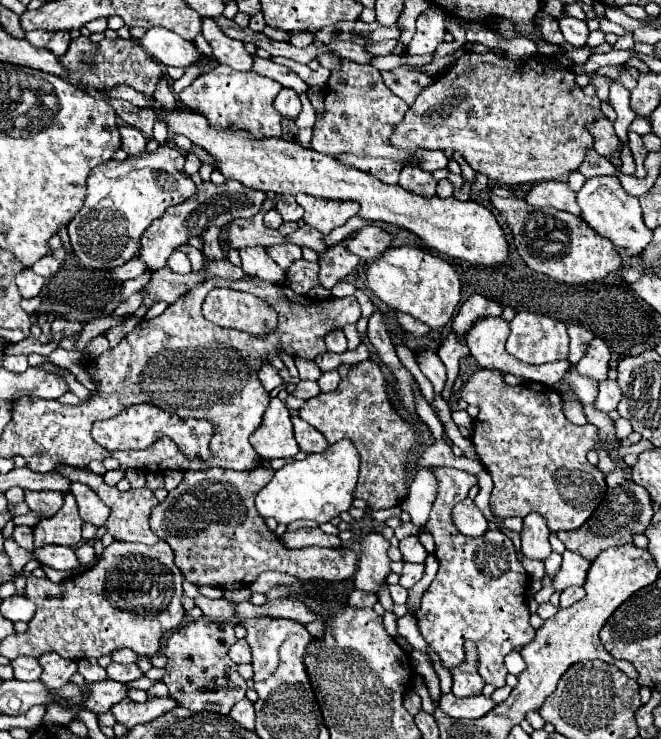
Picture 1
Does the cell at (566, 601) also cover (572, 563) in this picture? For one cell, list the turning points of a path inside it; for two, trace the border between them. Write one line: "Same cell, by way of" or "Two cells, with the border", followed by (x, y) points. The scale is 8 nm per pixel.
Two cells, with the border (561, 593), (567, 587), (583, 586)

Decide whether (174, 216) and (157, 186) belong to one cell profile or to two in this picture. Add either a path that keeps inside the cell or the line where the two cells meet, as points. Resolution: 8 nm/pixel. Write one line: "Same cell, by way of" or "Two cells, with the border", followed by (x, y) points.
Two cells, with the border (142, 239), (151, 223), (154, 223), (155, 219), (162, 217), (169, 207), (185, 202), (189, 197), (194, 196), (197, 181)

